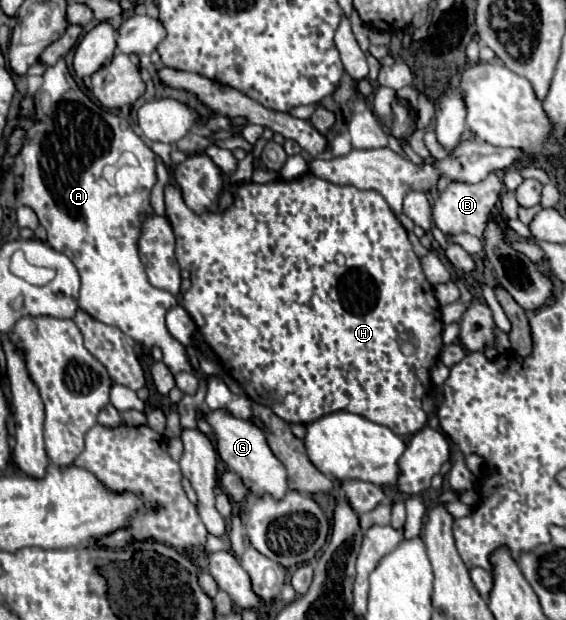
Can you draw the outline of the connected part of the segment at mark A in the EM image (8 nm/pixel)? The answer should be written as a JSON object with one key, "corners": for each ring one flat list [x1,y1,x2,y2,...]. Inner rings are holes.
{"corners":[[60,59,54,67,48,67,44,71,44,83,34,95,34,111,36,123,34,117,24,117,22,121,24,143,18,157,24,163,24,173,22,173,22,189,16,193,16,201,36,211,40,225,48,233,46,243,52,249,64,253,76,265,82,279,78,297,80,309,86,311,96,321,118,327,126,337,132,337,146,349,160,347,164,353,164,363,174,375,180,371,192,373,184,345,178,343,168,333,164,323,168,309,174,307,178,301,172,293,148,283,144,265,138,255,138,239,142,233,142,223,152,213,150,191,156,183,152,149,134,133,134,129,126,119,112,115,106,109,100,109,80,91,64,59],[124,151,134,153,134,157,138,159,138,167,134,167,134,179,116,179,116,185,112,185,104,179,102,171,106,165,116,165,118,157]]}

